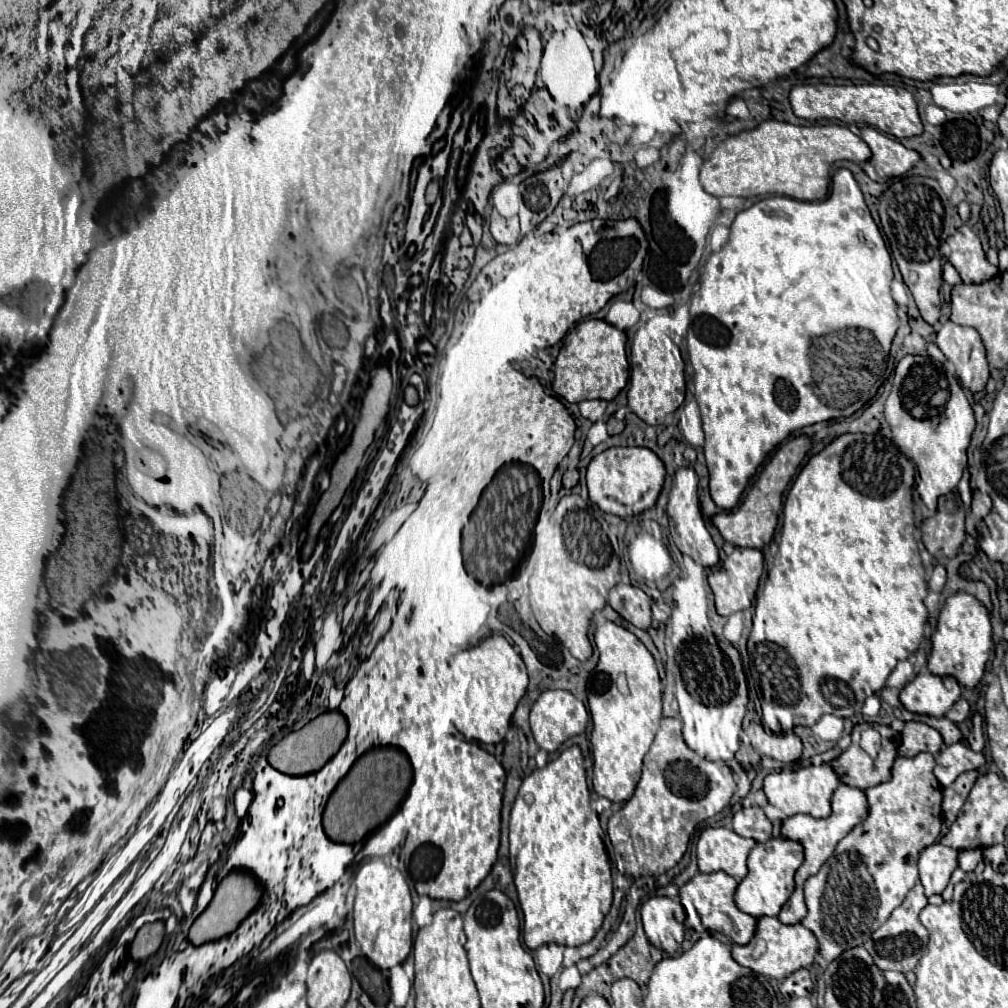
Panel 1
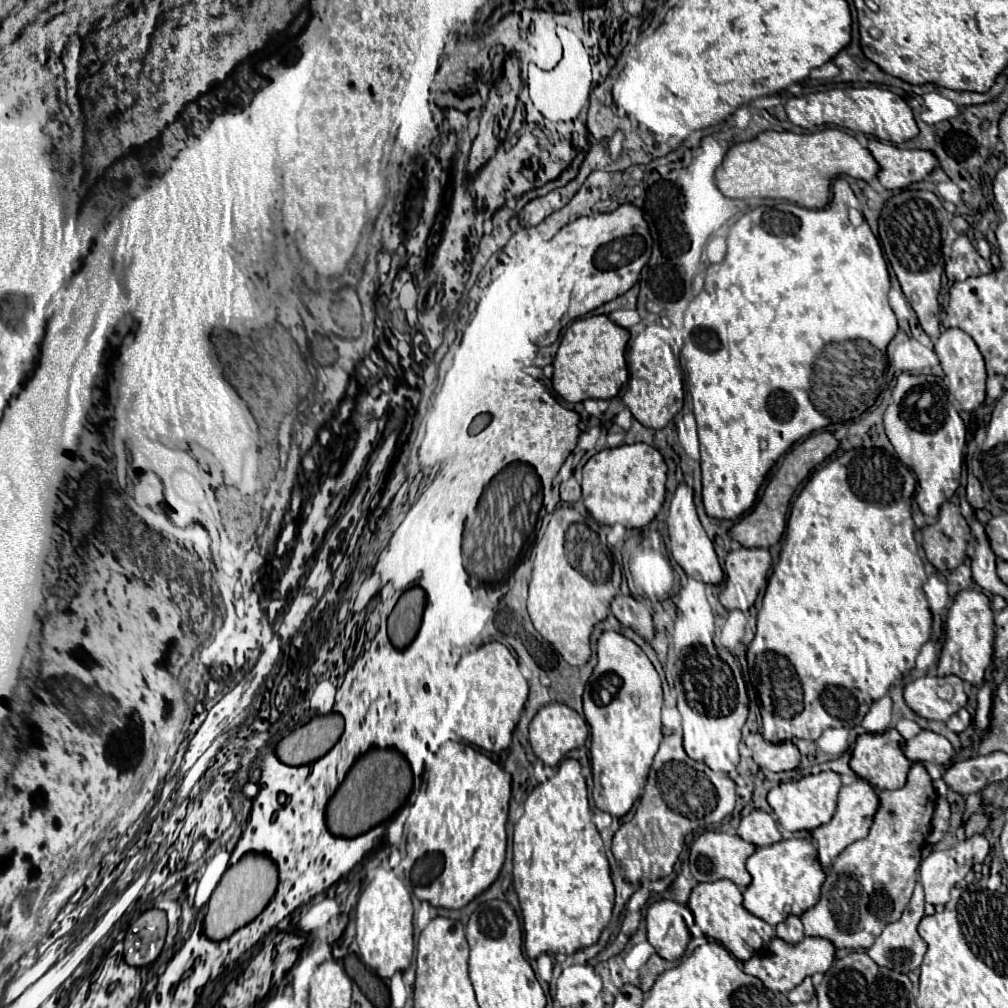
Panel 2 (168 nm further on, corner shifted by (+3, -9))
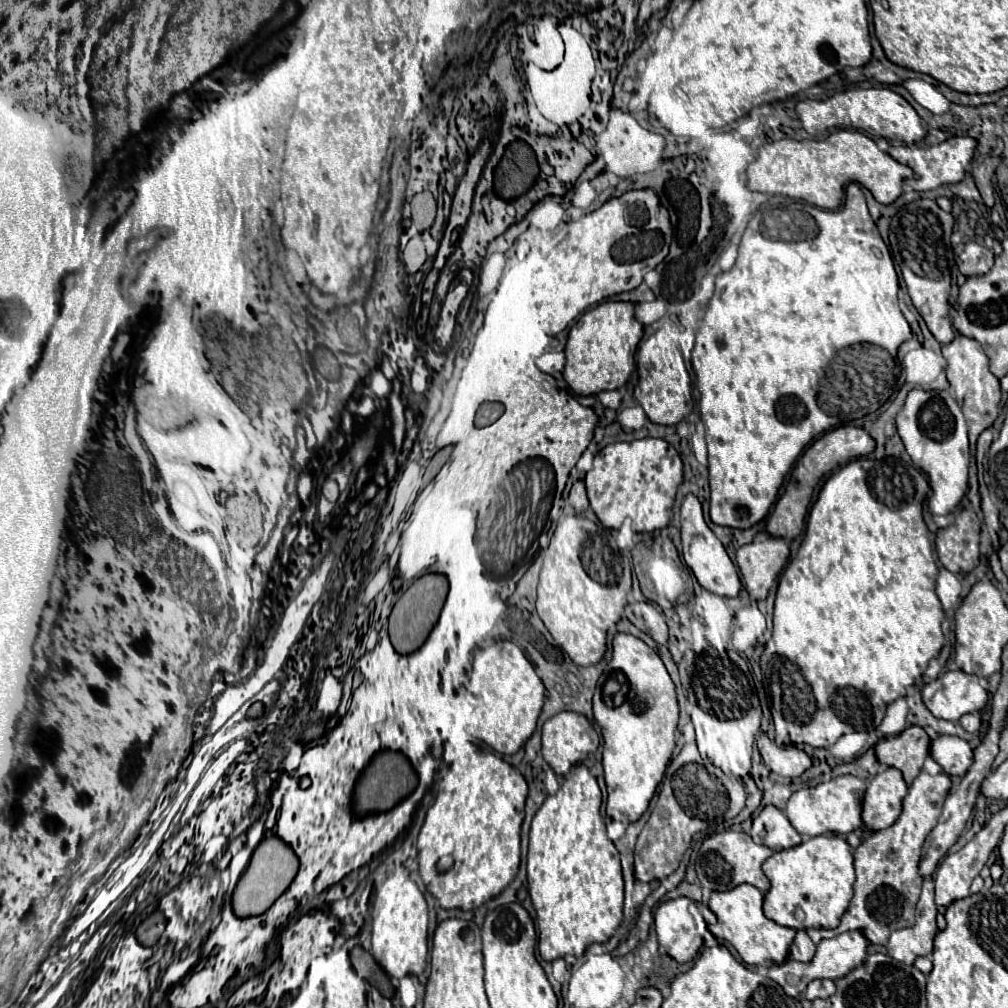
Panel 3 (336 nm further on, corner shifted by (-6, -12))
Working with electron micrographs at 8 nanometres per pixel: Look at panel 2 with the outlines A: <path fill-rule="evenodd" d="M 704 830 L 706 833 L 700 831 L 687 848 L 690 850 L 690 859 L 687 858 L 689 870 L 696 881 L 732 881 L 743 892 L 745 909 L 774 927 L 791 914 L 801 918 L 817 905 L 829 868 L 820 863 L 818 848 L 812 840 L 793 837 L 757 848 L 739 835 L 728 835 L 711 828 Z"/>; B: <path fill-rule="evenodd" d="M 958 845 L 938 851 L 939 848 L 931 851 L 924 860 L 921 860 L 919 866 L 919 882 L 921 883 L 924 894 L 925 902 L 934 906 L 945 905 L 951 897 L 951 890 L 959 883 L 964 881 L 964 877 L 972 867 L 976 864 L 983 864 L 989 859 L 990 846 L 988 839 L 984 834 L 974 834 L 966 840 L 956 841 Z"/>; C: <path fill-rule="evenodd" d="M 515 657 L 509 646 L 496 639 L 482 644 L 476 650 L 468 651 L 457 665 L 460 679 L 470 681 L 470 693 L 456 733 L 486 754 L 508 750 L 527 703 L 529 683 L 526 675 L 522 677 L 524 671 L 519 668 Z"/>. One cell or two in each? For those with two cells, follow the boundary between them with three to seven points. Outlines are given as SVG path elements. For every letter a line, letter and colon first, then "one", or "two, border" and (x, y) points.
A: two, border (757, 848), (745, 861), (745, 868), (751, 880), (742, 891)
B: one
C: one

